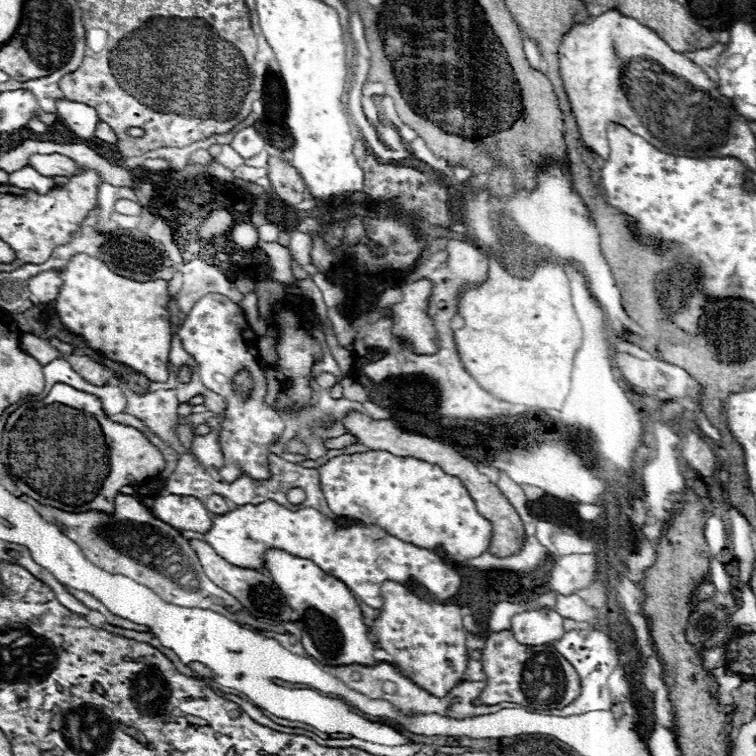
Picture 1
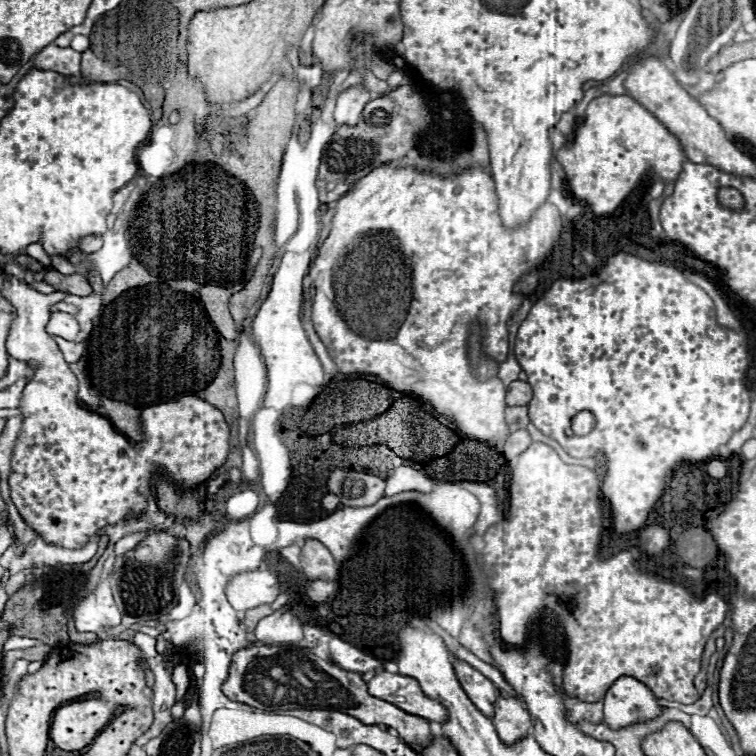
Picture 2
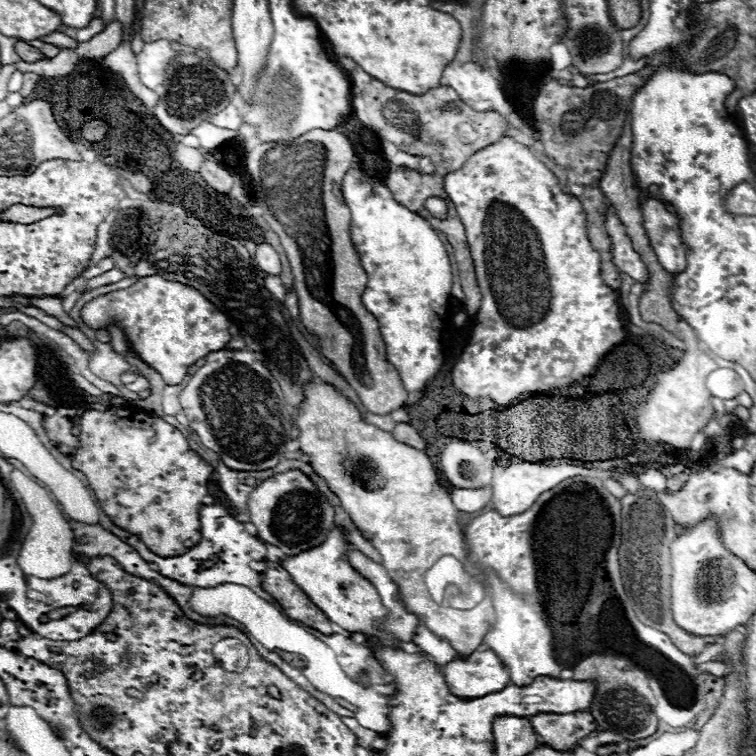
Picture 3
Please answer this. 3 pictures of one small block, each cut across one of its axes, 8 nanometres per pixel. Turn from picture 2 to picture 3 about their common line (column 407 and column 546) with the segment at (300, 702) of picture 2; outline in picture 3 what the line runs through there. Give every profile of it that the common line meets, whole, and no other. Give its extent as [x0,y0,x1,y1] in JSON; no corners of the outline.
[530,712,596,750]

